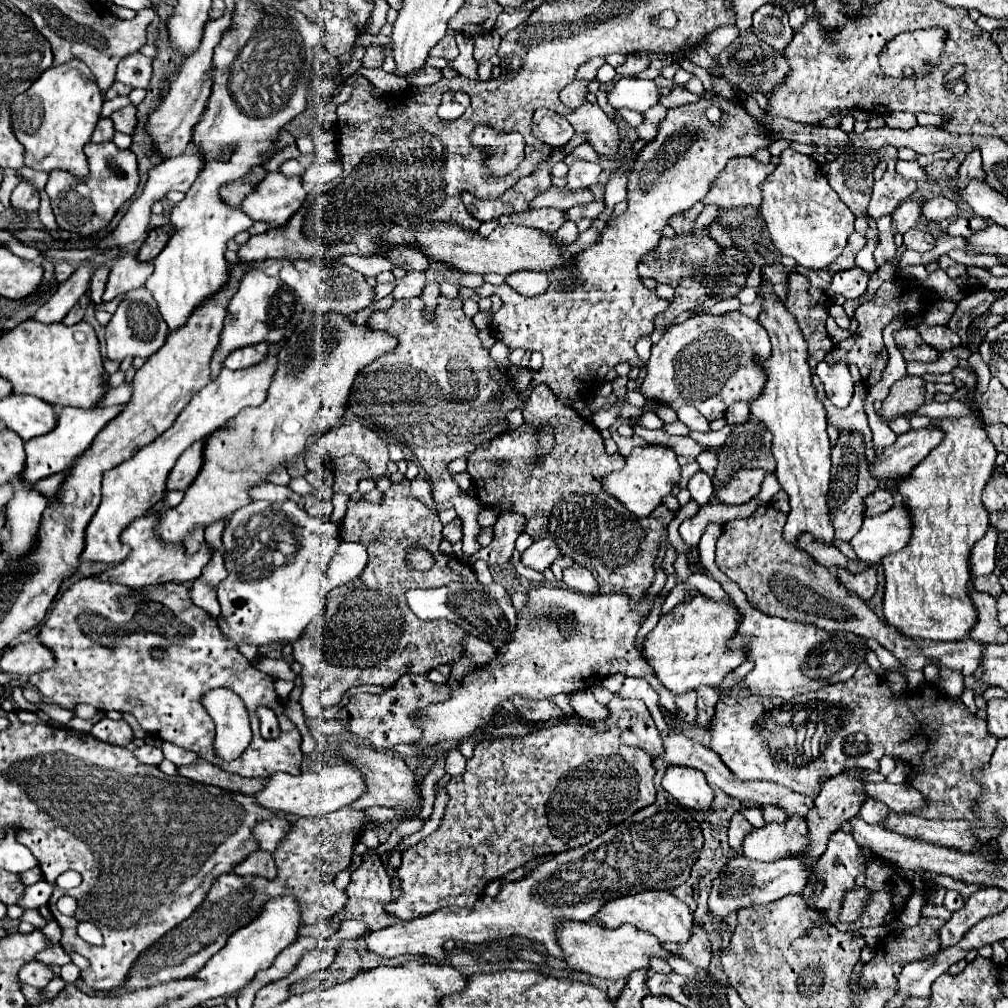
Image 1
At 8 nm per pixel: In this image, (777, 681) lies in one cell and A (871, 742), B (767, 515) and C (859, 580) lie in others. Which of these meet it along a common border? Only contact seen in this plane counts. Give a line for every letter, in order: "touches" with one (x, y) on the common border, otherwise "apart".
A: touches (807, 692)
B: touches (765, 612)
C: apart

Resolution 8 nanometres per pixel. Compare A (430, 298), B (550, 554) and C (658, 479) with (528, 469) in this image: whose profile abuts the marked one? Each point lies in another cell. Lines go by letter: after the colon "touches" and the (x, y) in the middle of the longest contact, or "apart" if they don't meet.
A: apart
B: touches (553, 541)
C: touches (616, 498)

